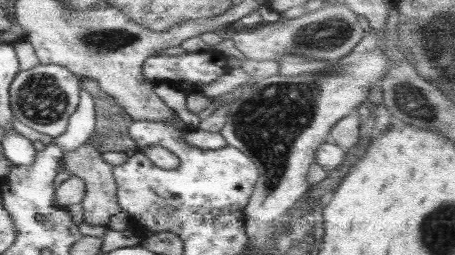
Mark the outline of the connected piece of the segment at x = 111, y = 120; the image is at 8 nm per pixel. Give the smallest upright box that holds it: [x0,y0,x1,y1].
[80,78,136,152]

